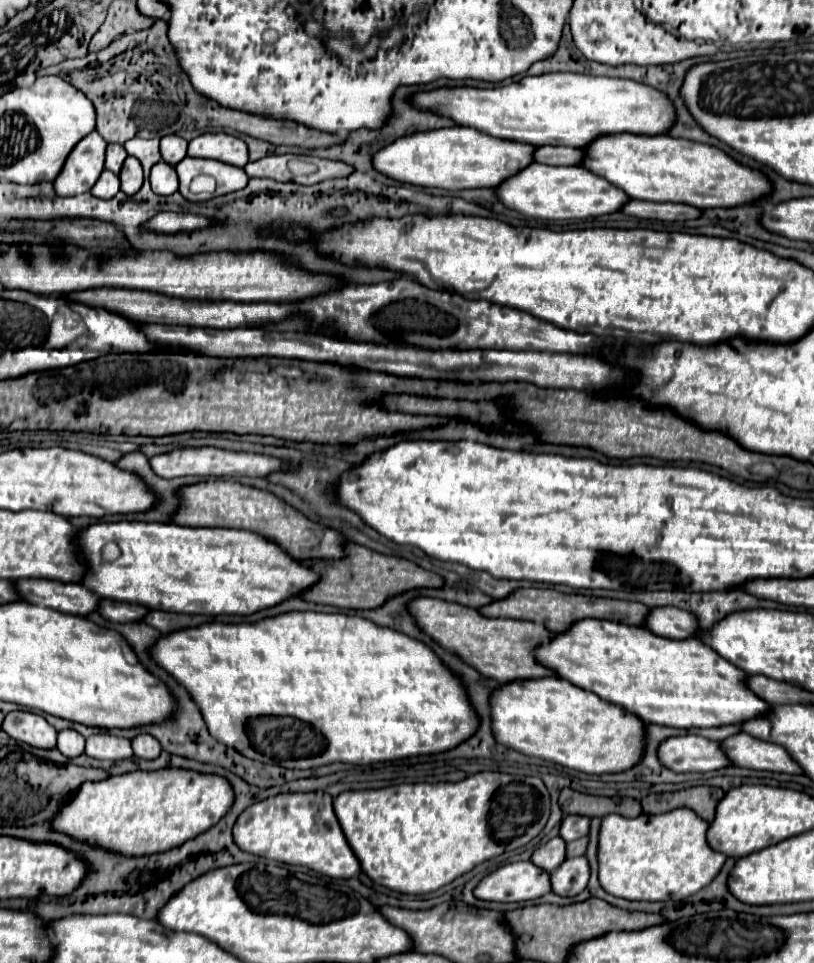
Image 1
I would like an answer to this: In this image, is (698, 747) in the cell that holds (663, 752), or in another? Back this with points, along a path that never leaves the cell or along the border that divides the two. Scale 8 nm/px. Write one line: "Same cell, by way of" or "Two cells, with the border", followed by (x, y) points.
Same cell, by way of (683, 740)

